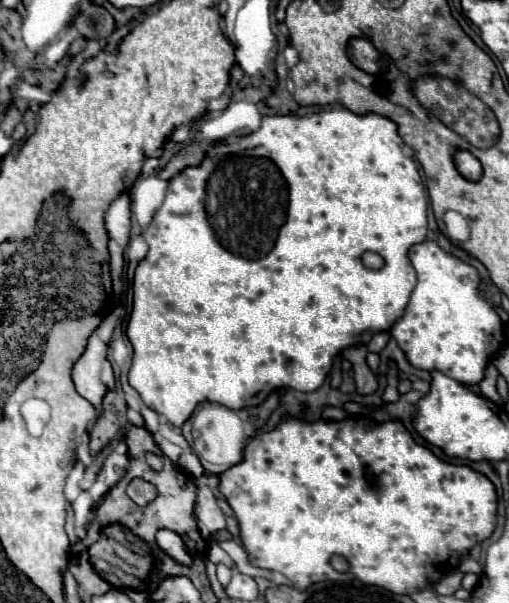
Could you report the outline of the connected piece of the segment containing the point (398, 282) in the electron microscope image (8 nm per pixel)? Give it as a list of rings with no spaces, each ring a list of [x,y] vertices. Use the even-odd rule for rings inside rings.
[[[334,106],[330,110],[324,110],[324,112],[316,112],[316,114],[308,114],[308,116],[296,116],[296,136],[290,138],[288,144],[284,144],[284,138],[282,138],[282,148],[278,146],[256,146],[256,148],[248,148],[244,150],[242,154],[238,156],[222,156],[218,160],[206,156],[198,166],[188,166],[184,168],[180,174],[176,174],[170,182],[168,182],[168,190],[166,190],[166,198],[160,206],[160,210],[156,212],[152,224],[146,228],[146,232],[142,234],[144,240],[148,242],[150,250],[146,254],[146,258],[138,264],[136,268],[136,274],[134,274],[134,310],[132,310],[132,316],[130,316],[130,322],[128,322],[128,338],[134,346],[134,358],[132,358],[132,368],[130,368],[130,374],[128,374],[128,380],[130,380],[130,386],[142,396],[144,404],[148,408],[152,408],[154,412],[158,412],[160,416],[164,416],[170,424],[174,426],[182,426],[194,412],[194,408],[200,404],[200,402],[218,402],[230,410],[242,410],[242,408],[248,408],[248,406],[258,406],[262,404],[262,400],[266,400],[266,396],[270,396],[274,390],[280,390],[280,388],[294,388],[294,390],[300,390],[300,392],[314,392],[322,386],[324,378],[328,376],[330,372],[330,366],[332,366],[332,358],[342,352],[344,348],[348,346],[366,346],[374,334],[378,332],[388,332],[392,328],[392,324],[404,314],[406,310],[406,304],[408,304],[408,298],[412,294],[412,286],[416,286],[416,270],[408,258],[408,250],[410,246],[414,244],[420,244],[426,240],[426,232],[428,232],[428,222],[426,222],[426,194],[424,194],[424,182],[420,178],[420,172],[414,164],[412,158],[404,156],[402,152],[402,146],[404,146],[404,140],[402,136],[398,134],[398,126],[396,122],[392,122],[390,118],[386,116],[380,116],[380,114],[364,114],[364,116],[358,116],[354,114],[352,110],[344,108],[344,106]],[[364,252],[376,252],[384,258],[384,266],[382,270],[368,270],[364,264],[362,264],[362,254]]]

